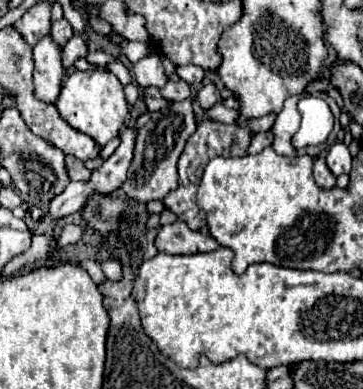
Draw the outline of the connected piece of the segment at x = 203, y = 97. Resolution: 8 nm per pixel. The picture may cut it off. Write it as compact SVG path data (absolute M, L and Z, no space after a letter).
M209 83L209 85L205 85L205 87L197 93L197 101L199 101L201 109L205 111L205 109L213 107L215 103L221 103L223 99L221 99L221 95L219 95L219 89L217 89L213 83Z

